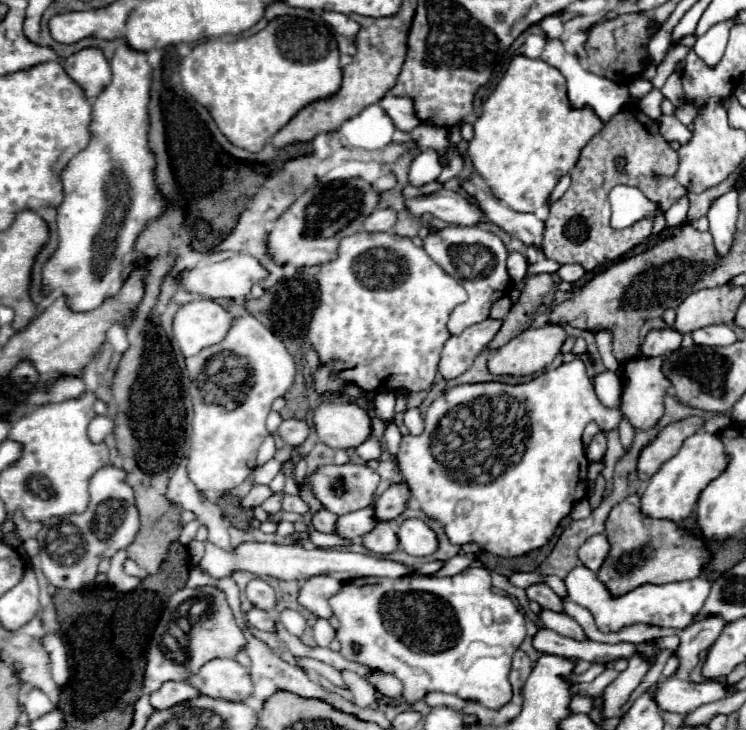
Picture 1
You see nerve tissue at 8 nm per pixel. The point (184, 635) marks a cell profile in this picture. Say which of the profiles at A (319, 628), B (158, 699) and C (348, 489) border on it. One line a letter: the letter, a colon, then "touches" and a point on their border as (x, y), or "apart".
A: apart
B: touches (165, 682)
C: apart

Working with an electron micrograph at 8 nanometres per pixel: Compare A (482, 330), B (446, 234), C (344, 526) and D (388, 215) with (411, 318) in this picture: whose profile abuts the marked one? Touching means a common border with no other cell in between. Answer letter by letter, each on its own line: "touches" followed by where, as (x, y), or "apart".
A: touches (440, 355)
B: touches (451, 277)
C: apart
D: touches (376, 231)

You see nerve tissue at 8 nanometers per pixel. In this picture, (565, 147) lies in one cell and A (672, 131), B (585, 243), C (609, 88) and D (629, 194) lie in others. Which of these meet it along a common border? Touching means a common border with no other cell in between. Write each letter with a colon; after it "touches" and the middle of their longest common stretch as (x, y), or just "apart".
A: apart
B: touches (584, 147)
C: touches (567, 94)
D: apart

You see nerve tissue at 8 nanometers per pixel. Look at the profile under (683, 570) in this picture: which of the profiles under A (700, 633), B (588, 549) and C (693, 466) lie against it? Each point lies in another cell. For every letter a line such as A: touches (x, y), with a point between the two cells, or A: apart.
A: apart
B: touches (607, 552)
C: touches (652, 518)

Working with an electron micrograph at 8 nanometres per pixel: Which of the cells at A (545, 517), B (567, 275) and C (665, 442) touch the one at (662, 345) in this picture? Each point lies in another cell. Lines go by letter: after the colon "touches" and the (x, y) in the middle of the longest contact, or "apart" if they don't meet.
A: touches (652, 357)
B: apart
C: apart

